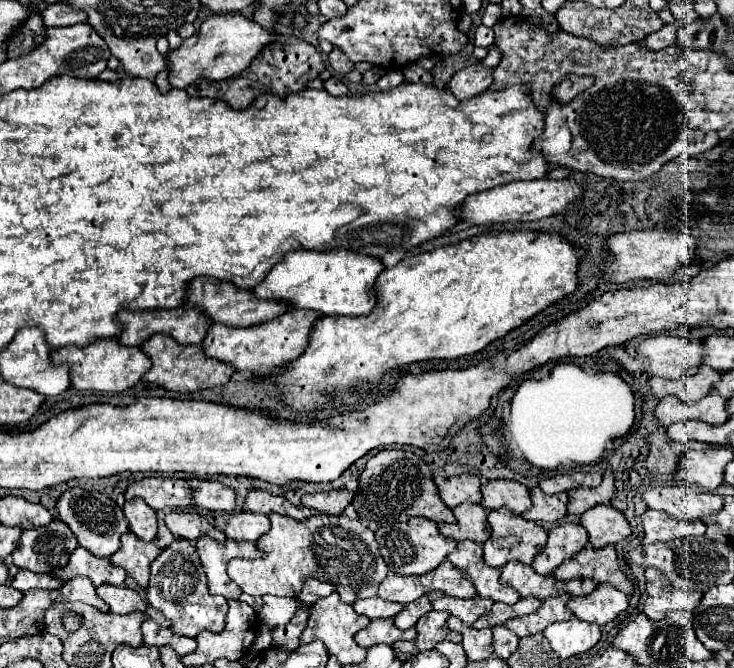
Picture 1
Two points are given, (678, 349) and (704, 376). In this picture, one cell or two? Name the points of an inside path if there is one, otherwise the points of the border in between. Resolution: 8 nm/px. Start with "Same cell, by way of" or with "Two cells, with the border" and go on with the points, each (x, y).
Two cells, with the border (650, 376), (660, 377), (663, 379), (680, 379), (681, 377), (686, 376), (688, 372), (694, 373), (702, 364)

